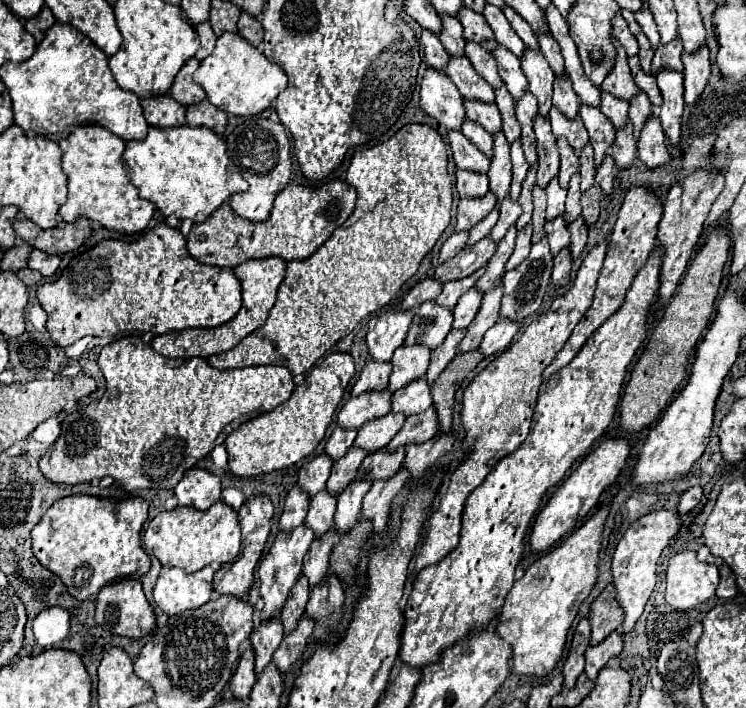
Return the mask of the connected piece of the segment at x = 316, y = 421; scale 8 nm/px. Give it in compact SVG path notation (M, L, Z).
M330 353L328 357L324 357L318 367L314 367L306 375L304 385L296 387L296 391L286 403L278 405L270 413L262 413L242 423L226 437L224 445L228 451L230 471L238 477L256 477L290 467L300 459L308 457L322 441L352 377L354 361L348 353Z

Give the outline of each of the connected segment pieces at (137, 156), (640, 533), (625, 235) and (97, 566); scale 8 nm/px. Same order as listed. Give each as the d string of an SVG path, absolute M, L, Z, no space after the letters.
M182 125L182 129L178 127L178 129L166 129L166 131L162 131L158 127L150 127L148 137L144 141L126 143L124 165L126 165L126 173L130 175L132 183L140 189L140 197L154 203L162 211L164 217L174 215L180 221L190 219L194 223L202 223L222 203L226 203L234 193L248 191L248 183L242 179L240 171L236 169L236 165L232 165L232 161L228 157L224 139L202 127L194 129L194 127Z
M676 509L652 511L644 517L640 517L638 521L634 521L632 527L620 539L620 543L616 545L616 551L612 557L612 573L614 573L618 601L626 613L626 619L622 623L624 633L632 631L634 623L642 615L644 605L656 585L656 561L658 561L660 553L666 549L666 545L670 543L670 539L678 535L680 527L682 527L682 523L680 523L680 515Z
M634 185L628 189L626 197L624 197L624 203L620 207L620 213L618 213L618 219L616 219L616 225L614 225L614 231L612 235L608 237L610 243L608 243L608 253L606 253L606 259L604 259L604 267L600 271L600 277L598 277L598 285L596 285L596 295L594 295L594 303L592 307L588 309L588 315L582 317L582 321L576 325L574 333L570 335L570 339L566 341L564 349L556 355L556 359L544 369L544 379L548 379L550 375L554 375L556 371L560 371L562 367L566 367L574 357L576 353L582 349L582 345L590 339L590 335L610 317L614 315L622 301L624 301L624 295L628 291L628 287L632 285L632 279L634 275L638 273L638 267L642 267L642 263L646 263L650 251L654 249L656 245L656 229L658 229L658 223L662 219L662 199L652 193L648 187L644 185Z
M90 495L64 497L58 499L40 519L40 523L32 529L32 551L46 569L50 569L62 579L62 583L66 585L68 593L74 599L78 601L94 599L100 593L100 589L106 587L108 583L126 577L138 579L150 571L150 557L140 543L140 531L146 519L148 519L148 503L140 497L124 499L122 503L110 499L98 499Z

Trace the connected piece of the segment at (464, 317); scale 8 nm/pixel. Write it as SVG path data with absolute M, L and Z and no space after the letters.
M472 287L470 291L466 291L460 297L458 305L454 307L454 325L452 327L454 329L466 329L472 323L472 319L476 317L480 305L482 305L482 293L476 287Z

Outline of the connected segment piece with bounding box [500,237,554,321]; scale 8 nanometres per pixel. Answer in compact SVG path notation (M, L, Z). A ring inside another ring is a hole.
M542 237L538 243L532 245L530 255L512 271L504 273L504 297L502 297L502 309L500 309L500 317L510 317L514 321L524 321L526 317L530 317L532 313L538 311L542 297L546 293L548 281L550 281L550 273L552 273L552 253L548 247L546 237Z

